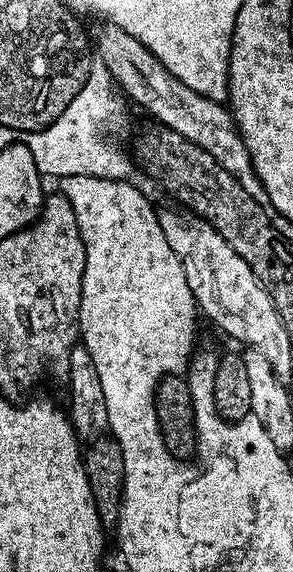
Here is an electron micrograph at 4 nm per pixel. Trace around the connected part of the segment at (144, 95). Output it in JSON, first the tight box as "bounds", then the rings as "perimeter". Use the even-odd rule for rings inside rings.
{"bounds":[93,23,270,206],"perimeter":[[[104,23],[102,27],[99,37],[96,40],[94,37],[93,44],[97,49],[98,59],[99,56],[103,59],[100,60],[102,67],[109,70],[112,80],[124,97],[134,107],[136,104],[137,107],[144,108],[155,119],[152,121],[156,125],[173,130],[181,134],[181,138],[209,150],[209,154],[213,154],[219,165],[229,170],[229,174],[233,174],[237,182],[241,182],[241,186],[245,186],[252,198],[257,198],[257,202],[264,206],[270,205],[269,194],[253,170],[249,150],[230,111],[220,101],[211,99],[210,95],[203,93],[202,96],[198,87],[183,84],[176,76],[169,74],[165,65],[133,34],[125,34],[125,30],[121,30],[116,24]]]}

